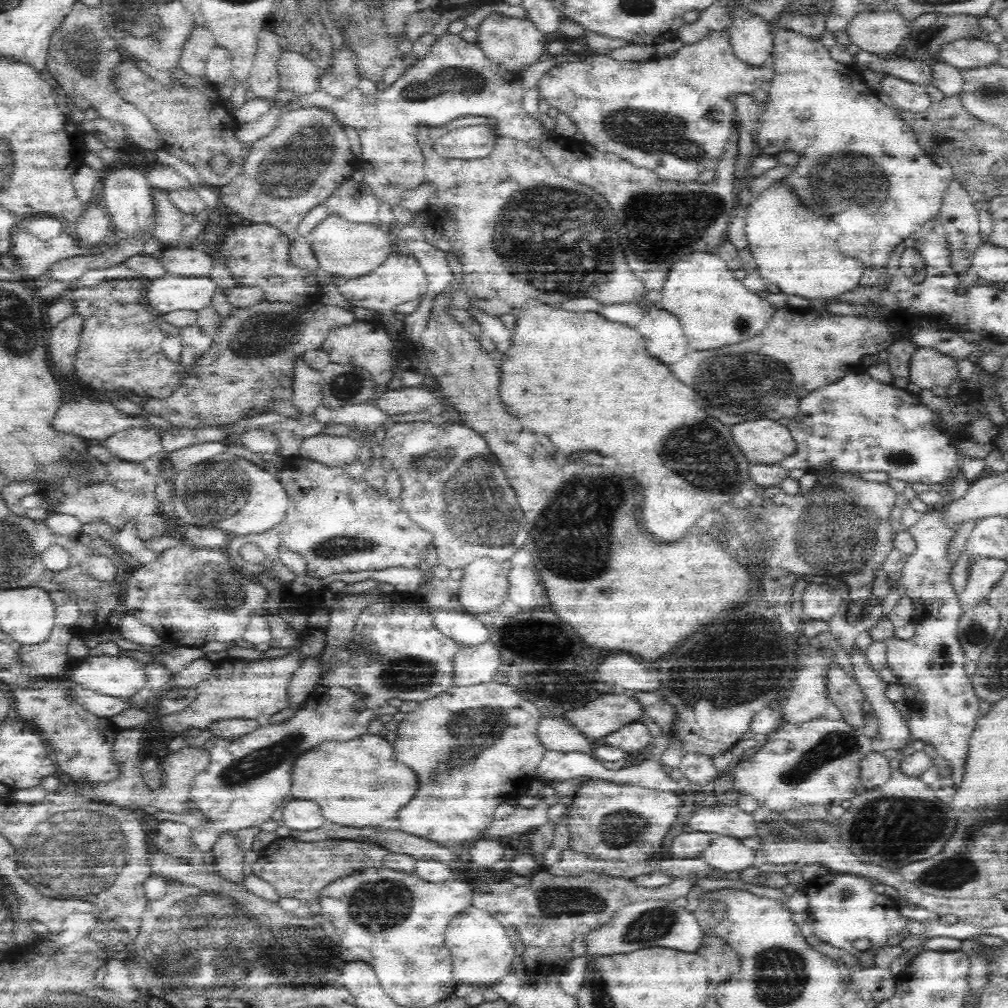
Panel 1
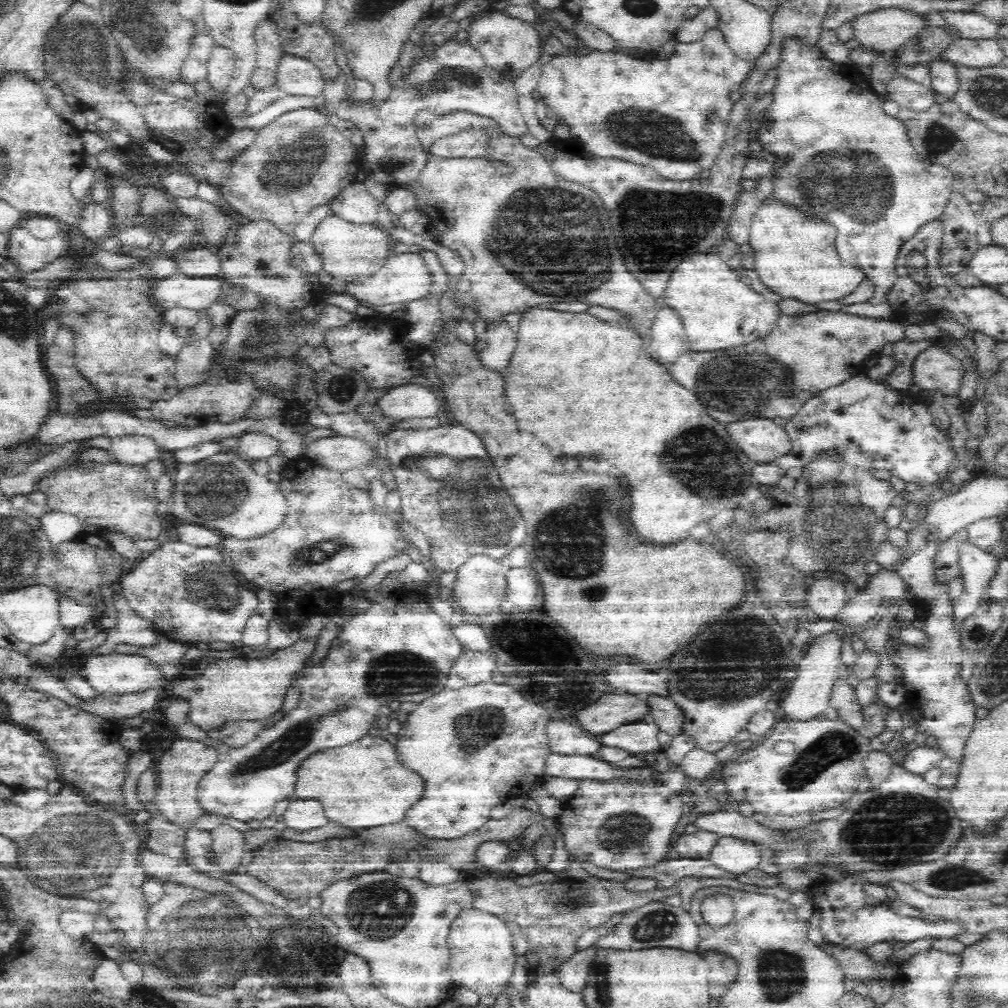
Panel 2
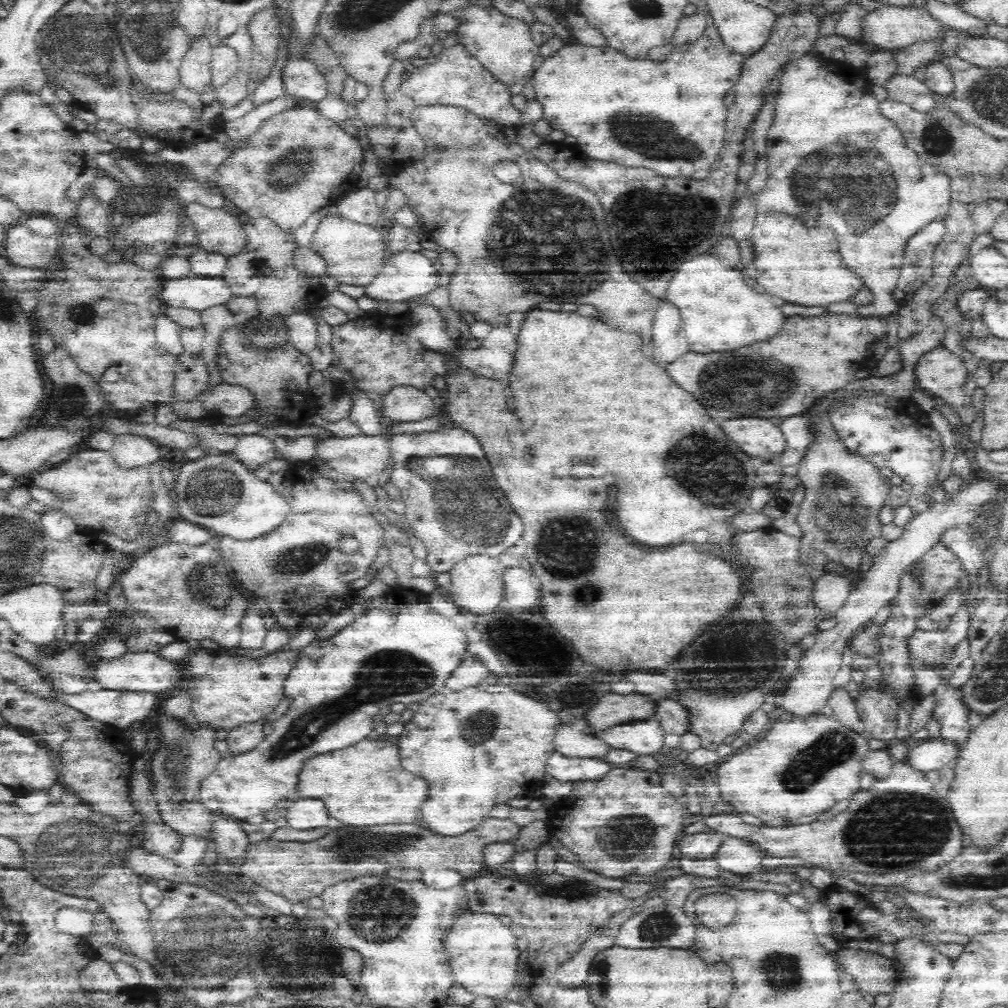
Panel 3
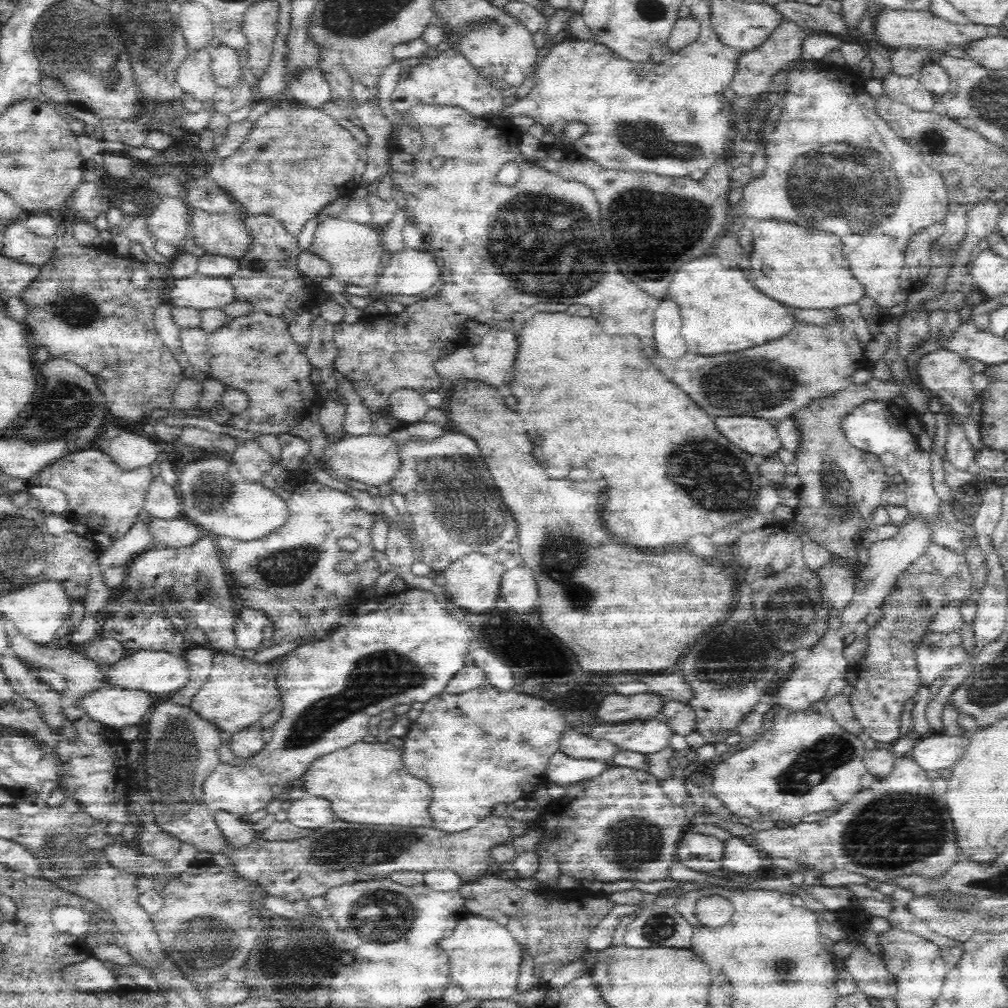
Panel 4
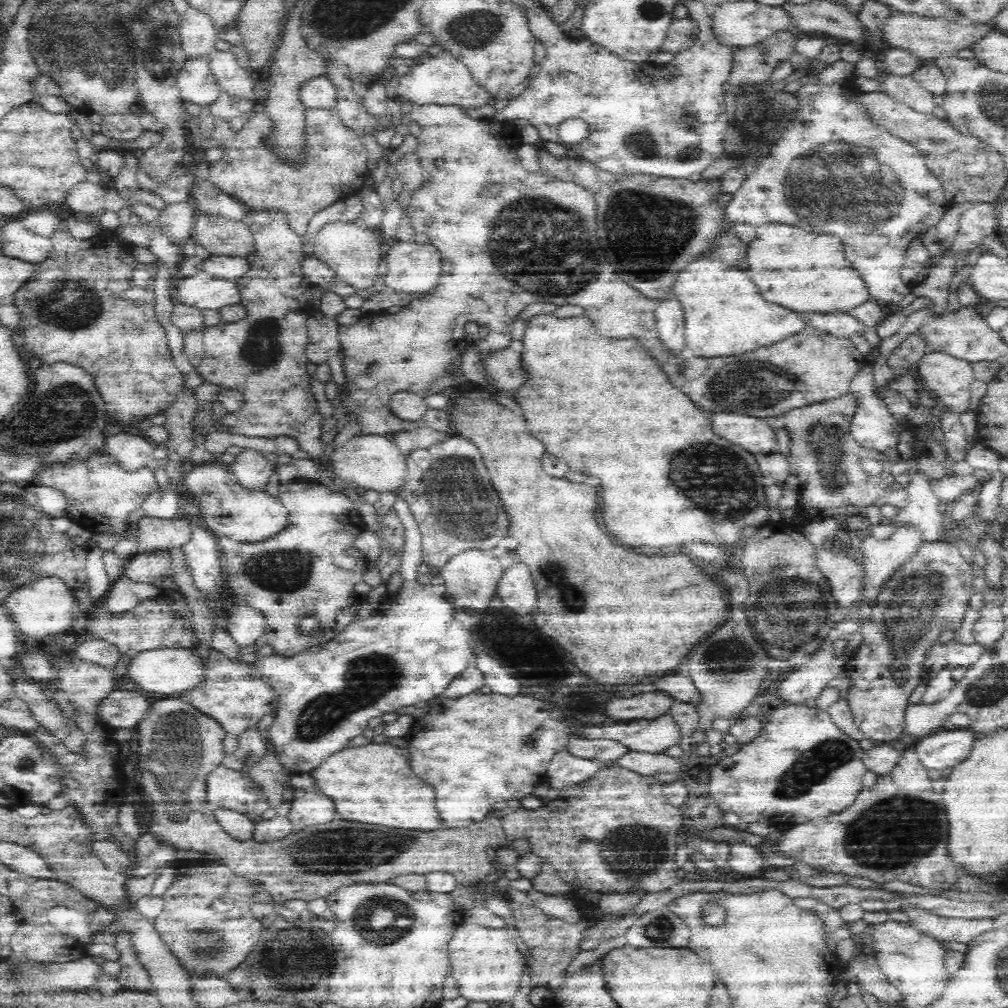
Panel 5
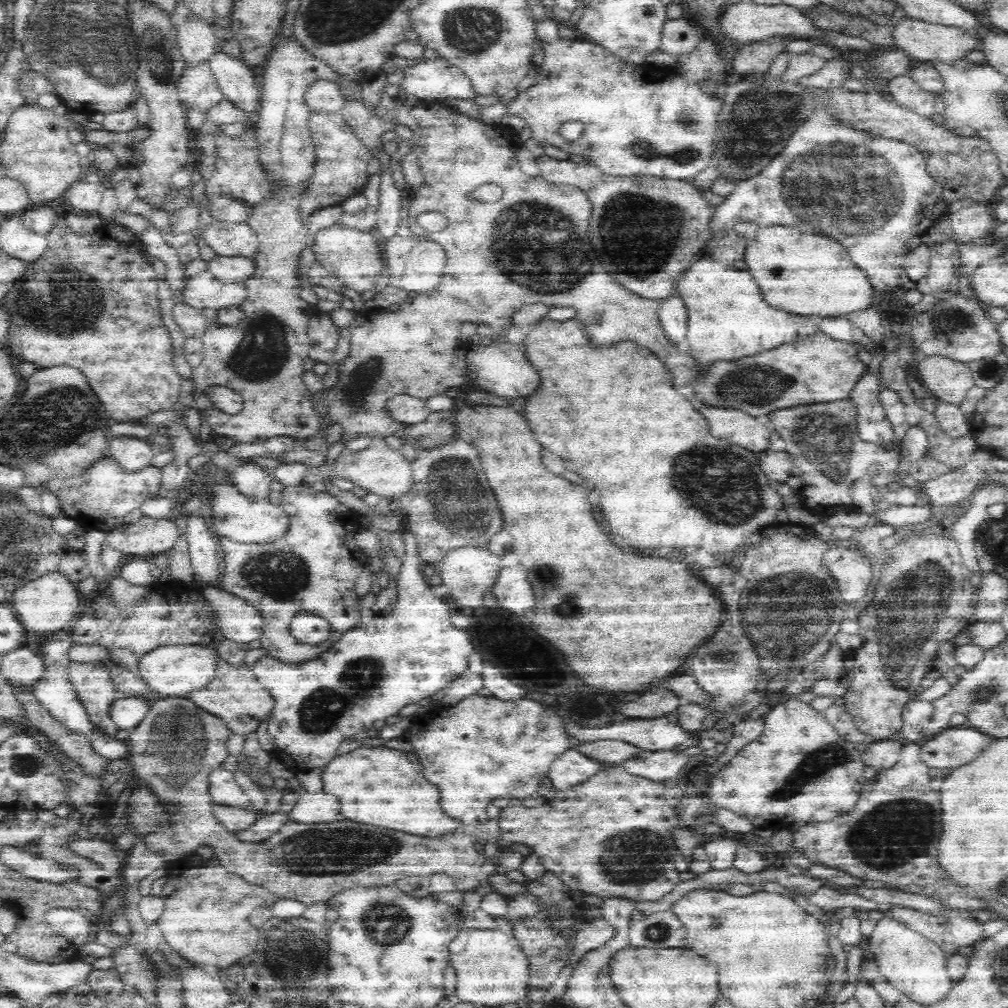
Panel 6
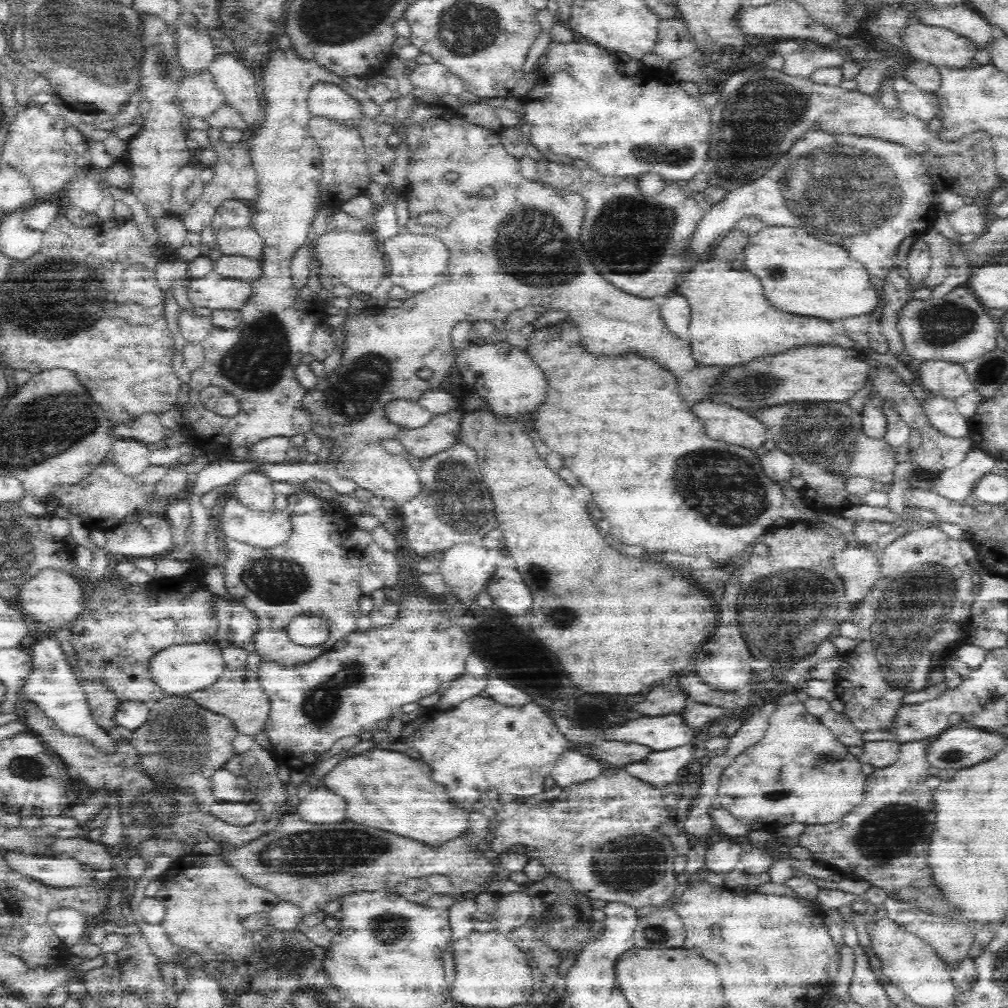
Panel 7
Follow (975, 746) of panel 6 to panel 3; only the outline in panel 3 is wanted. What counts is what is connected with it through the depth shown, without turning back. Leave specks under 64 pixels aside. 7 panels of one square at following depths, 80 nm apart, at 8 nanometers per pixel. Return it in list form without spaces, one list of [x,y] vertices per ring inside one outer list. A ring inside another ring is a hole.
[[[928,738],[918,746],[910,748],[904,762],[923,773],[939,770],[951,760],[956,759],[963,747],[964,744],[955,746],[951,742]]]

